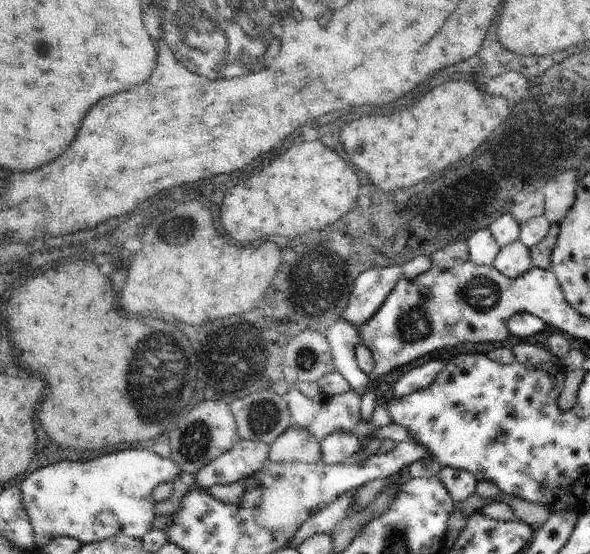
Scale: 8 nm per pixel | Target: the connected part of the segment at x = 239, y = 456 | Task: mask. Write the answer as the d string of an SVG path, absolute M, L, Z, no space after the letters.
M237 441L235 447L221 457L217 457L211 465L205 465L195 473L195 483L207 491L213 485L231 485L241 479L249 479L253 473L267 465L269 445L253 443L253 441Z

